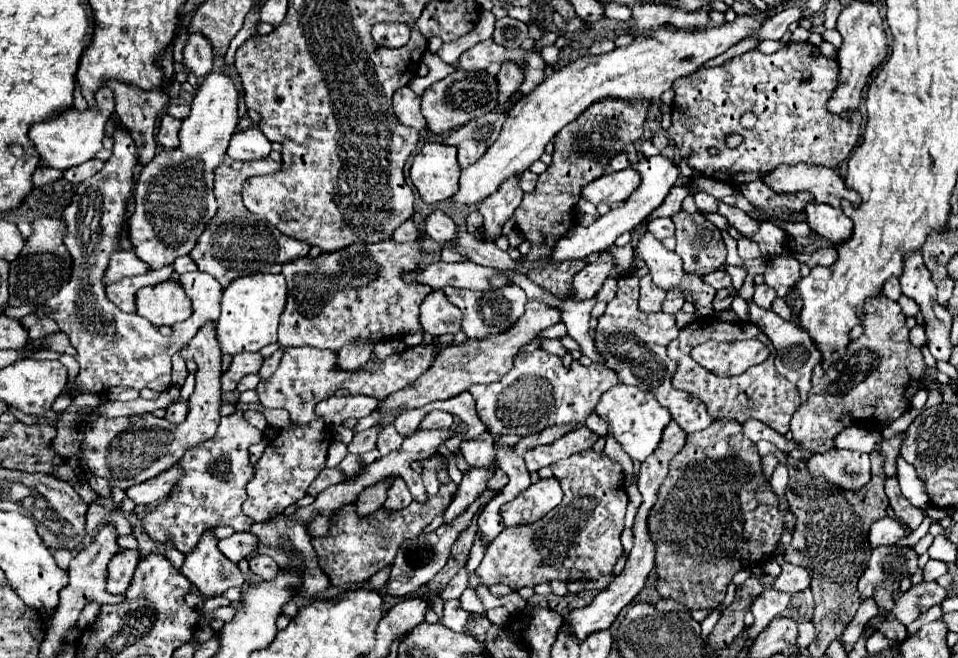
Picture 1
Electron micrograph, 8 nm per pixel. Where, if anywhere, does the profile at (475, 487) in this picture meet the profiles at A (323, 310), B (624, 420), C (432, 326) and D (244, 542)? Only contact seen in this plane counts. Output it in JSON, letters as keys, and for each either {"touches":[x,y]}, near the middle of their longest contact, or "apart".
{"A":"apart","B":"apart","C":"apart","D":"apart"}

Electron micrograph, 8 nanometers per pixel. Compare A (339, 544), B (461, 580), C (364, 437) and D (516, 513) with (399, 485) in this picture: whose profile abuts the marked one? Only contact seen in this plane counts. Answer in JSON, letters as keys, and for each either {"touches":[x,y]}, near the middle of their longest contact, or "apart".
{"A":{"touches":[396,510]},"B":"apart","C":"apart","D":"apart"}

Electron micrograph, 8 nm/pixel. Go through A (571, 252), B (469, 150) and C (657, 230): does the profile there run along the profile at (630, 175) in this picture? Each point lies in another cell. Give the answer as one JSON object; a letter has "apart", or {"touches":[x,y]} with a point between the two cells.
{"A":{"touches":[639,184]},"B":"apart","C":"apart"}

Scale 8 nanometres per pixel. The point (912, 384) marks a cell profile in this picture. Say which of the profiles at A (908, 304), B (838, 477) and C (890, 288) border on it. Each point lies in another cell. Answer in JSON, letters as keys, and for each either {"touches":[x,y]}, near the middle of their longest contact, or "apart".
{"A":{"touches":[901,309]},"B":{"touches":[824,451]},"C":{"touches":[888,297]}}

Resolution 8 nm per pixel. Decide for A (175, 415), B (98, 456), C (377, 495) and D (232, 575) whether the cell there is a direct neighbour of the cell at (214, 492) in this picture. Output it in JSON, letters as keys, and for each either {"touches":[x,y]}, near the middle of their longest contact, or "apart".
{"A":"apart","B":{"touches":[199,442]},"C":"apart","D":{"touches":[198,541]}}

